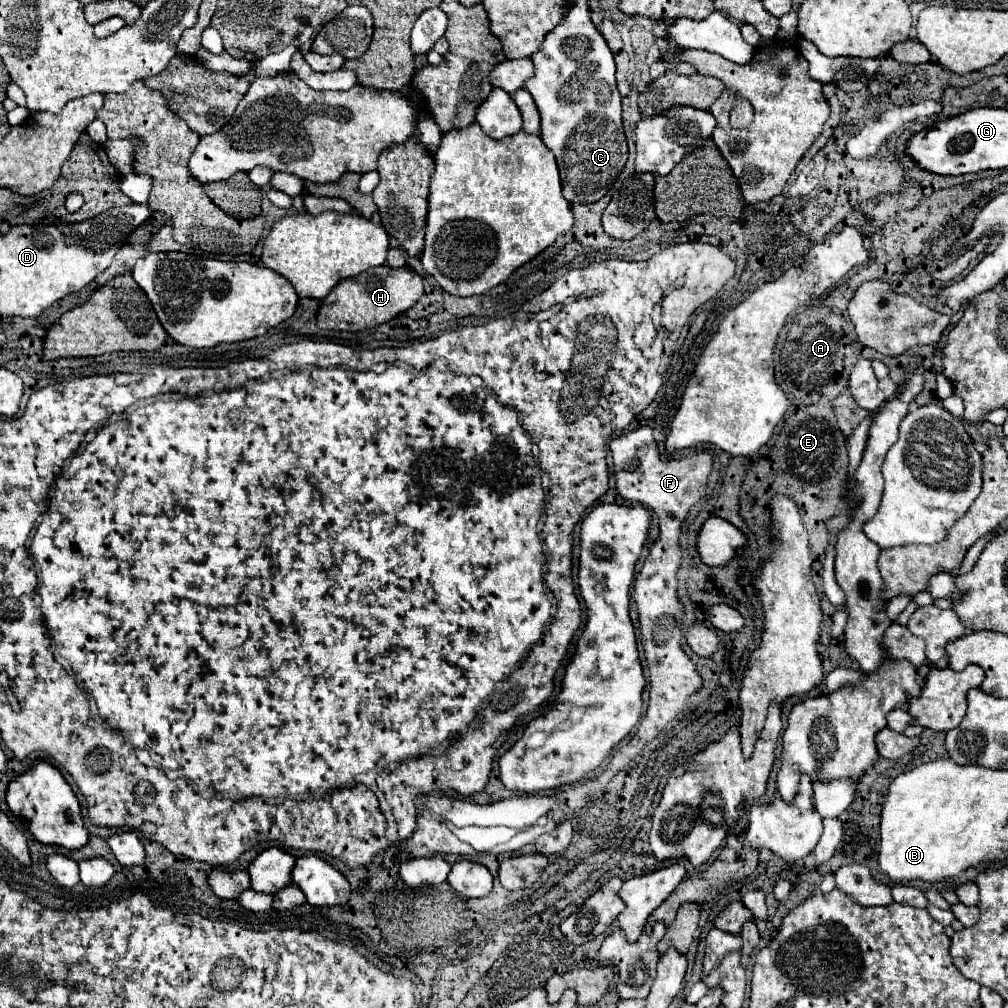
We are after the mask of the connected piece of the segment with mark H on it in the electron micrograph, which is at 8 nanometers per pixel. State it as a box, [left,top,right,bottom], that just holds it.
[316,265,422,331]

